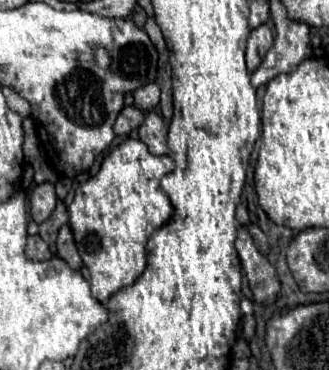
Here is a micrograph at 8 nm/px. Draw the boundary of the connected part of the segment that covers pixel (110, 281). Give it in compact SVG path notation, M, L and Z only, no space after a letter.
M128 137L124 143L120 143L118 147L114 147L110 151L110 155L104 159L100 171L92 179L84 181L78 187L78 193L76 193L68 213L70 213L70 227L72 227L72 233L76 239L78 253L82 255L82 261L90 271L90 285L92 285L94 299L98 299L98 301L108 299L120 287L132 285L146 269L144 245L146 245L148 237L152 235L152 231L164 227L164 223L168 223L168 219L174 215L170 199L160 189L160 179L164 175L168 175L172 169L174 169L174 161L168 155L162 155L162 157L150 155L146 145L140 139Z

